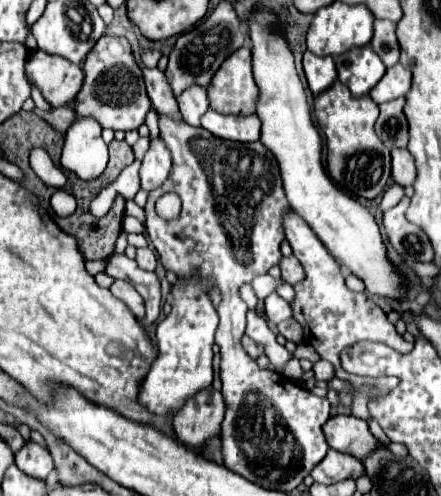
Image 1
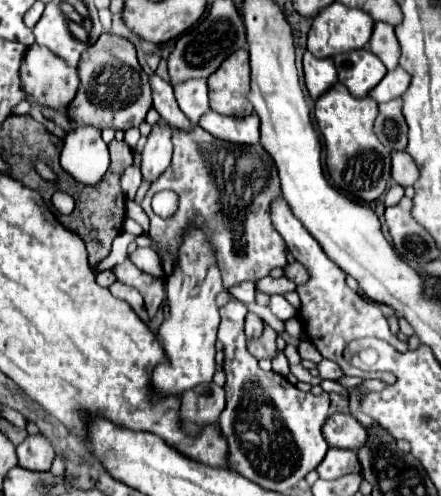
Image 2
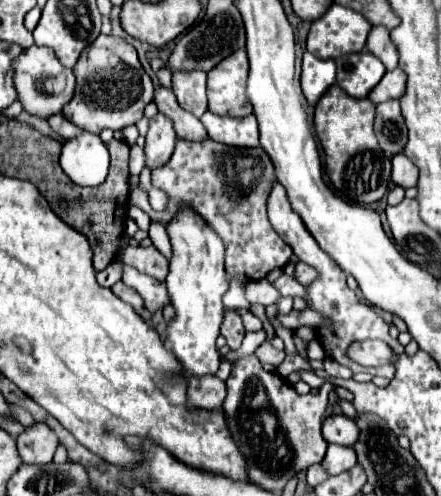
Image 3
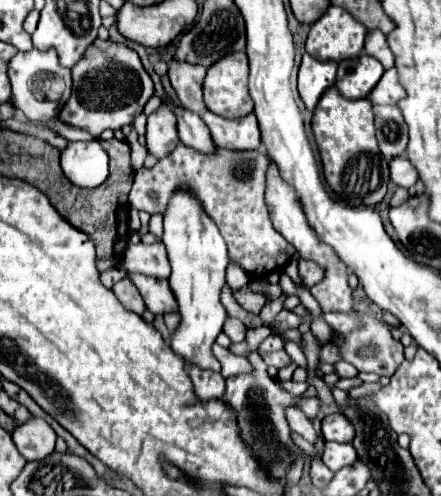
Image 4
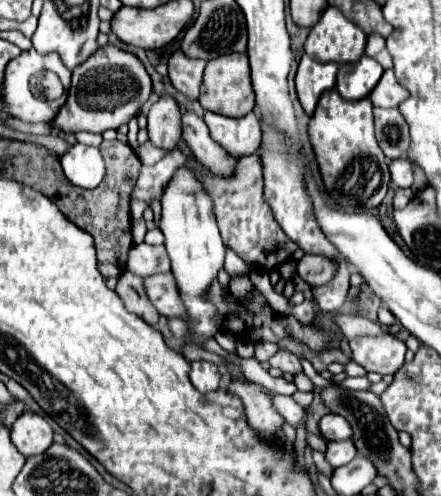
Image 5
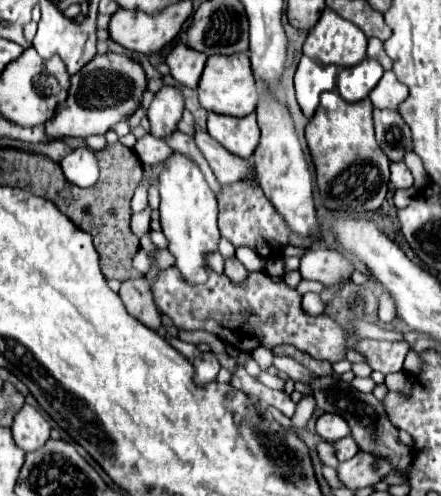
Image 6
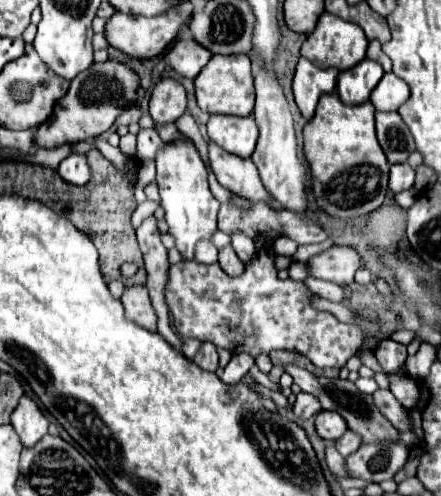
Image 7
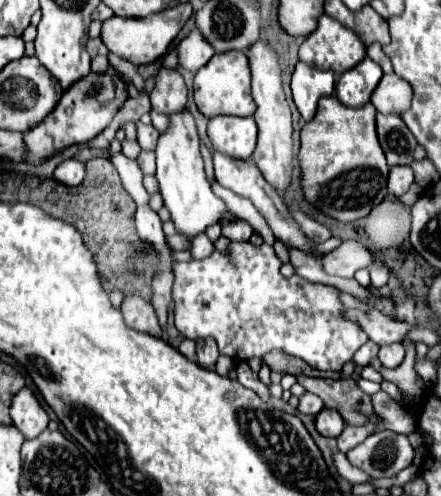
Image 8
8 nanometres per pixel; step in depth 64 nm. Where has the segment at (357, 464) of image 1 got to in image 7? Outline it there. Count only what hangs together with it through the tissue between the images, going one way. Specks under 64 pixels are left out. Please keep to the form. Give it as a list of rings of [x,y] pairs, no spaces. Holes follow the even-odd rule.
[[[346,430],[344,436],[340,436],[340,440],[336,440],[336,450],[338,450],[342,456],[350,456],[352,452],[358,450],[360,444],[362,444],[360,436],[356,436],[356,432],[352,432],[352,430]]]

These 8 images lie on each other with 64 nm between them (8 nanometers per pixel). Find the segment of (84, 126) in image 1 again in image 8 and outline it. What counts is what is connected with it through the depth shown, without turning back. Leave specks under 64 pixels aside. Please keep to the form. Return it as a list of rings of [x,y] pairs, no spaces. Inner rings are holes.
[[[64,160],[56,170],[54,170],[54,180],[58,180],[64,186],[78,186],[84,180],[84,164],[78,160]]]

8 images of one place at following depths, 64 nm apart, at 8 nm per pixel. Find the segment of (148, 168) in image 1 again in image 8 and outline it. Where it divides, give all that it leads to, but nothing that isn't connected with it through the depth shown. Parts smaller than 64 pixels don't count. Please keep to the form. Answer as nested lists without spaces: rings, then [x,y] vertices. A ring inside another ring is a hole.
[[[160,68],[156,76],[156,86],[150,92],[152,108],[162,114],[174,114],[186,106],[186,84],[180,72],[172,68]]]

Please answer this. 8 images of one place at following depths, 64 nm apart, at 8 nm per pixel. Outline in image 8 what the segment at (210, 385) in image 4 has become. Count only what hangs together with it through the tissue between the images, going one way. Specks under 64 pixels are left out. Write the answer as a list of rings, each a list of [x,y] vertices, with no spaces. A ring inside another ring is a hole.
[[[200,338],[196,340],[196,354],[198,354],[198,364],[204,368],[214,368],[218,360],[218,346],[216,340],[212,338]]]

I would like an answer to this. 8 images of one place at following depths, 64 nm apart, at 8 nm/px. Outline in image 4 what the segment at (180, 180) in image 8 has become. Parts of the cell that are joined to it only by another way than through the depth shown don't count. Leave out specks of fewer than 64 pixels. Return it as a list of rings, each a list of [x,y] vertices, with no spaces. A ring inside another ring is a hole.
[[[178,188],[168,202],[164,212],[164,236],[162,242],[168,250],[168,260],[172,266],[170,274],[170,288],[176,296],[180,306],[182,322],[178,330],[172,334],[172,350],[184,356],[188,362],[198,364],[200,368],[210,368],[220,372],[220,362],[212,354],[212,344],[216,336],[222,332],[226,320],[226,308],[220,302],[220,290],[226,282],[226,266],[228,266],[228,252],[220,230],[208,218],[200,202],[188,188]]]

